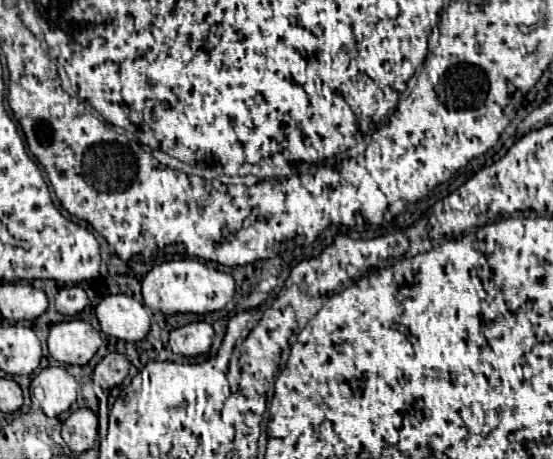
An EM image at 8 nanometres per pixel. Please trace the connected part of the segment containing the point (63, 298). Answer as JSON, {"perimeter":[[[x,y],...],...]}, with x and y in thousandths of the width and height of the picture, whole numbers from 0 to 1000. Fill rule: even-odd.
{"perimeter":[[[119,623],[101,641],[101,675],[116,688],[134,688],[152,675],[159,645],[145,623]]]}

